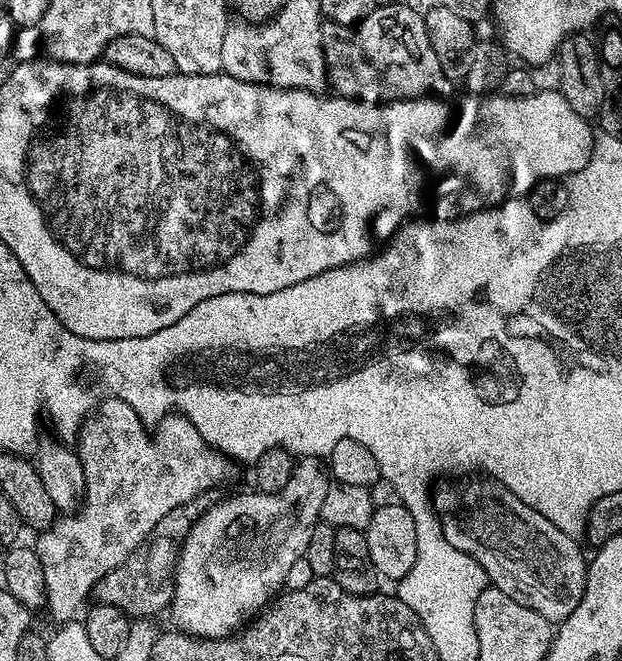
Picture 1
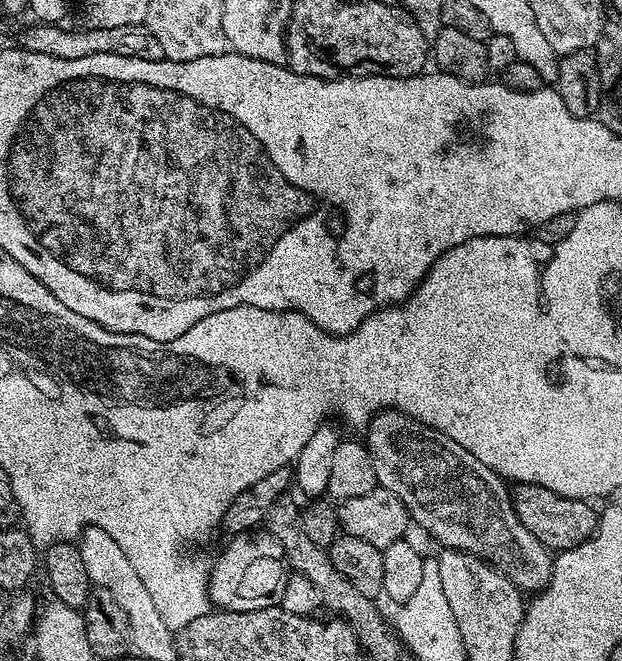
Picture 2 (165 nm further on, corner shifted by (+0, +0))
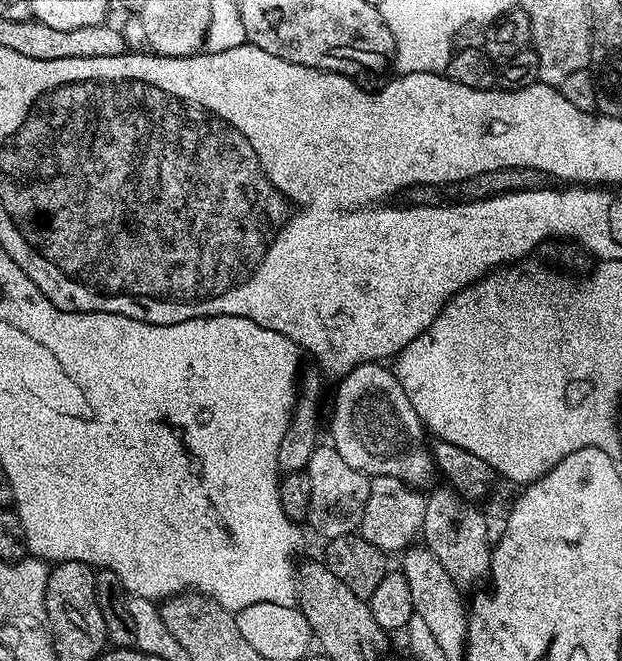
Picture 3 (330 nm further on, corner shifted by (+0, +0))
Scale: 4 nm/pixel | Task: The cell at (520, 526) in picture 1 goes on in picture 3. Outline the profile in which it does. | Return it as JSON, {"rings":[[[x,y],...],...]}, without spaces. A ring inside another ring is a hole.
{"rings":[[[380,362],[359,364],[353,372],[347,372],[339,377],[336,393],[332,396],[332,421],[328,428],[332,431],[330,443],[342,454],[342,459],[354,466],[354,470],[363,472],[365,476],[389,476],[398,478],[404,484],[410,484],[420,490],[437,475],[437,468],[429,452],[429,445],[424,440],[426,429],[418,418],[414,406],[406,398],[402,386],[398,382],[395,371]]]}

